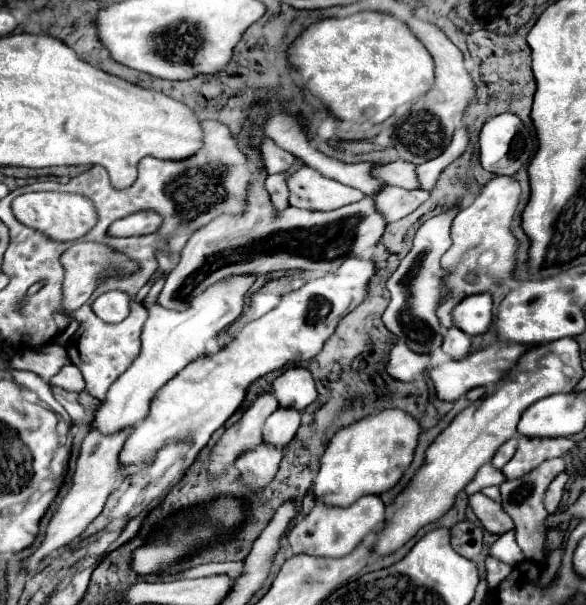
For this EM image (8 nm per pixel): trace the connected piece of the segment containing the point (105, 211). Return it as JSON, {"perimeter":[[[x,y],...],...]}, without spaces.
{"perimeter":[[[204,121],[204,147],[196,157],[184,159],[184,161],[162,161],[154,157],[146,157],[138,165],[138,179],[132,187],[126,189],[114,189],[110,185],[108,173],[102,167],[90,167],[82,175],[74,177],[70,183],[60,185],[52,181],[38,181],[26,187],[26,191],[76,191],[85,195],[98,211],[102,211],[102,221],[98,221],[96,229],[92,229],[88,235],[84,235],[78,241],[104,241],[106,229],[112,221],[122,219],[134,211],[140,209],[154,209],[164,217],[162,227],[146,237],[130,237],[126,239],[130,247],[130,257],[140,265],[140,269],[134,272],[128,279],[133,285],[142,286],[150,279],[152,273],[156,273],[156,253],[158,251],[180,251],[184,243],[188,241],[188,235],[196,231],[196,227],[202,227],[204,223],[210,223],[216,215],[228,213],[228,211],[240,211],[244,207],[244,187],[248,185],[248,175],[252,171],[248,169],[246,155],[240,151],[238,143],[234,141],[230,129],[218,121]]]}

